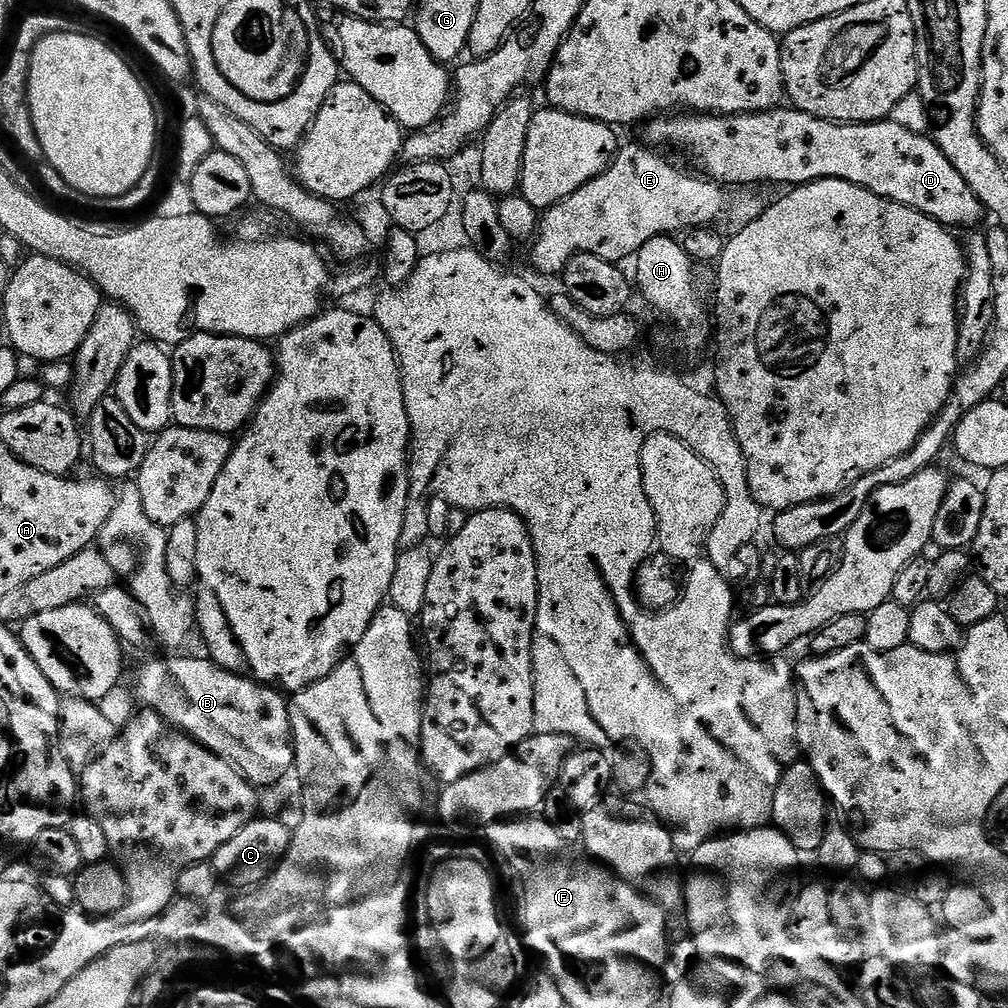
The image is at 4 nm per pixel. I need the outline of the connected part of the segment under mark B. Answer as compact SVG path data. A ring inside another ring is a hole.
M184 654L169 655L172 656L169 660L146 661L136 676L135 699L139 703L141 700L145 709L159 714L177 732L185 732L202 747L216 752L223 760L229 760L257 789L264 790L271 784L278 783L294 764L294 741L292 724L288 720L288 700L277 689L259 684L257 680L250 680L246 676L239 676L236 672L228 672L213 664L211 659L195 660L192 656L180 655Z

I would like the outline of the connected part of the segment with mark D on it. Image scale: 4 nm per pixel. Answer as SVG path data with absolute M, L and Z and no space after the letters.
M777 106L768 112L737 116L660 114L649 119L646 127L643 139L649 145L689 152L703 175L724 186L799 186L812 180L845 180L910 206L952 230L971 229L986 216L978 194L950 166L950 158L942 154L935 140L906 130L891 118L875 124L834 124L791 106Z

